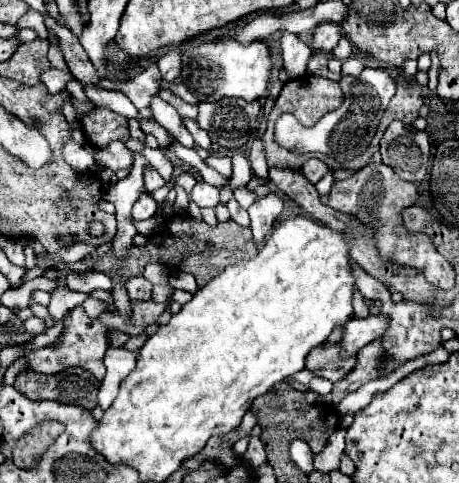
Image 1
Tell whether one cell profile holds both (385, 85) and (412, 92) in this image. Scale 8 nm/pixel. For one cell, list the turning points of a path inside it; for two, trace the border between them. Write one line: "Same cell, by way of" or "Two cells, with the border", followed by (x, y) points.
Two cells, with the border (381, 121), (393, 96), (398, 93), (396, 78)

